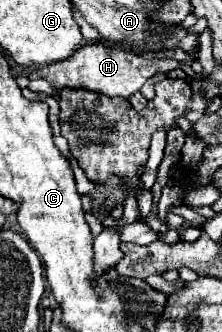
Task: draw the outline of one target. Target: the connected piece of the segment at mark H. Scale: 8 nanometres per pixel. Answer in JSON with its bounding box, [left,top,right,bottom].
[30,42,200,98]

